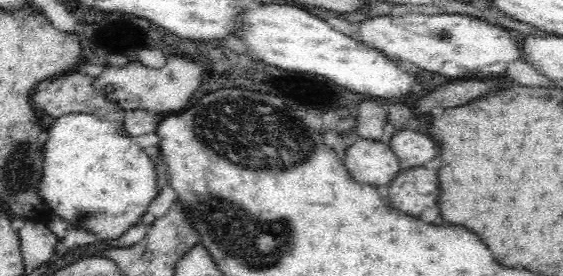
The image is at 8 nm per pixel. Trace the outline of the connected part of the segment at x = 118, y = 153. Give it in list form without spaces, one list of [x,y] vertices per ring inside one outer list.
[[[69,113],[64,115],[64,117],[60,116],[60,119],[54,121],[54,125],[52,125],[52,129],[50,129],[50,133],[48,133],[48,139],[46,139],[46,161],[44,161],[44,165],[42,165],[42,173],[44,173],[44,175],[42,175],[41,198],[42,201],[45,201],[45,204],[49,206],[54,216],[62,217],[62,219],[68,221],[70,225],[94,233],[100,241],[116,239],[126,233],[134,224],[140,223],[141,215],[148,209],[148,205],[154,201],[157,195],[157,178],[154,169],[156,169],[156,167],[149,158],[149,155],[134,143],[130,135],[119,131],[111,121],[96,117],[94,114]]]

